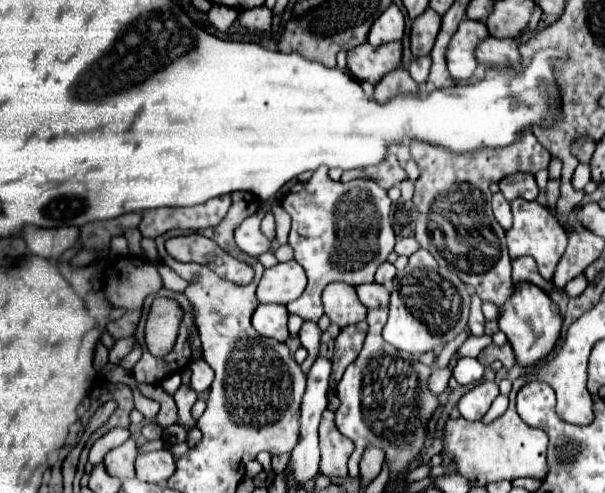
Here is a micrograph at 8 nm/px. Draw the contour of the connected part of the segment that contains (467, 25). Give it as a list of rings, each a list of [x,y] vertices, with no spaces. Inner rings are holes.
[[[463,19],[447,47],[447,67],[453,79],[471,79],[475,73],[475,45],[485,39],[487,27],[483,21]]]

